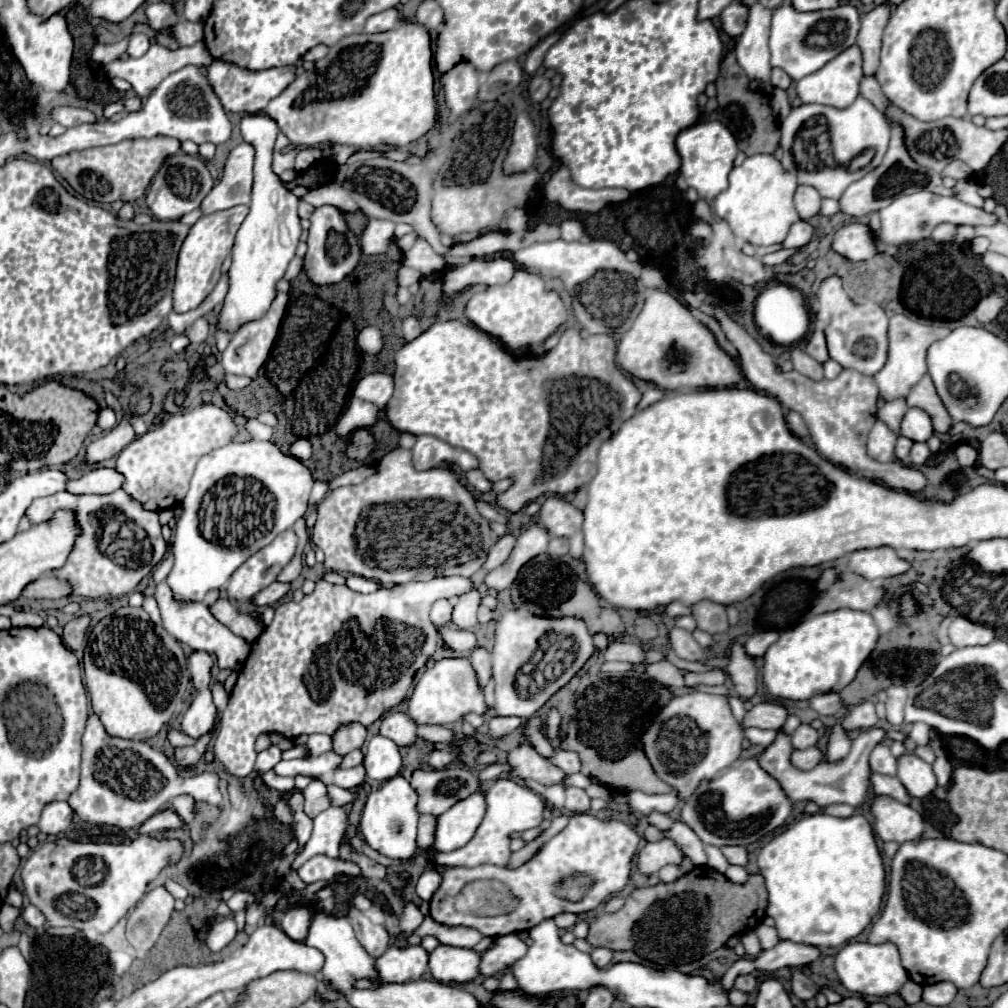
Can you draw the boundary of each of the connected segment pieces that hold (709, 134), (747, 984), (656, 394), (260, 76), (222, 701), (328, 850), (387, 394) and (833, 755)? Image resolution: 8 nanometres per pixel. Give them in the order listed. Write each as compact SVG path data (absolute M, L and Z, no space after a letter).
M699 121L697 125L683 129L677 137L677 151L681 155L681 169L679 173L687 181L689 187L693 187L701 199L713 201L721 191L727 189L727 175L733 169L733 161L737 157L737 141L721 125L719 121Z
M739 975L737 979L735 979L735 989L741 989L741 991L753 991L755 987L757 987L757 977L755 975Z
M651 387L651 389L647 389L647 391L643 393L643 397L641 397L641 401L639 401L637 409L641 411L641 409L645 409L645 407L653 405L655 401L663 399L663 397L665 397L665 391L663 391L663 389L659 389L659 387Z
M215 61L209 67L211 87L221 99L221 105L233 113L255 113L263 109L271 99L275 99L293 81L293 75L295 75L295 67L271 67L263 71L249 71L227 61Z
M215 681L213 683L213 701L215 701L215 705L217 705L217 721L215 721L215 725L213 725L213 733L217 731L217 727L219 727L219 723L221 723L221 717L223 717L223 711L225 711L225 705L227 705L227 699L229 699L229 695L225 693L225 689Z
M329 807L313 819L313 833L303 851L295 857L293 869L303 865L307 859L315 855L327 855L333 859L341 859L341 845L347 841L349 819L343 807Z
M387 373L365 375L357 383L353 395L377 405L379 409L385 409L385 405L389 403L389 399L393 395L393 375L387 375Z
M837 721L831 731L829 731L829 741L827 741L827 751L825 751L825 761L827 763L837 763L843 761L849 755L853 739L849 737L849 733L845 733L845 729L841 729L841 723Z

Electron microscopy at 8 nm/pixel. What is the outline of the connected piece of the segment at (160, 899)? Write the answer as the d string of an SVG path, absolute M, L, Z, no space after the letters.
M163 887L151 889L127 919L127 939L143 955L159 939L175 909L175 897Z

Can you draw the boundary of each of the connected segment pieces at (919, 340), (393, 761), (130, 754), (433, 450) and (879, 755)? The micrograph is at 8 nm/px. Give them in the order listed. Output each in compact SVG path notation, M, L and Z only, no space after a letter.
M893 315L889 319L889 359L885 367L875 375L875 383L879 387L881 399L897 399L905 397L909 389L927 373L925 355L933 341L943 339L949 333L949 329L943 327L925 327L905 315Z
M375 735L367 745L363 765L367 769L369 779L387 781L387 779L395 777L401 769L399 747L393 745L393 741L389 741L387 737Z
M95 713L89 715L83 735L81 783L67 801L81 821L91 825L137 829L149 817L153 817L165 801L181 793L189 793L195 799L207 801L211 805L221 803L215 773L203 773L203 777L199 777L199 783L195 783L195 777L181 777L163 753L159 753L147 743L111 737L103 729L99 717Z
M433 435L417 437L417 443L411 449L411 453L413 453L413 467L417 471L427 471L441 465L453 465L465 473L471 469L479 469L477 457L473 457L463 449L455 449Z
M881 743L873 749L873 753L871 753L871 771L873 773L883 773L883 775L895 775L897 759L893 757L891 749L885 743Z

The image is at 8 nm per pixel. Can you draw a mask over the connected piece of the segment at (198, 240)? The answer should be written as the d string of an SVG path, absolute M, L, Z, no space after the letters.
M237 205L227 211L205 215L191 227L181 247L179 261L177 261L177 279L173 287L173 311L175 313L187 313L187 311L197 309L207 299L207 295L215 289L217 281L221 279L221 265L231 255L237 229L241 227L241 221L245 221L247 213L249 213L247 205Z

